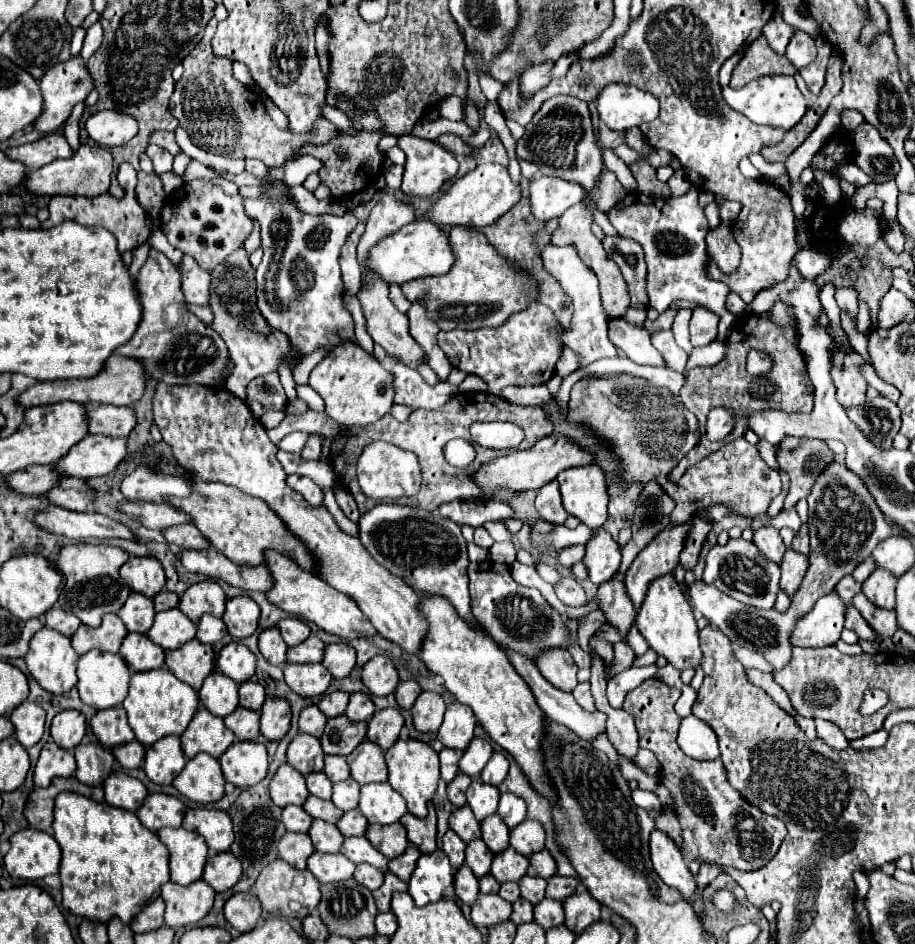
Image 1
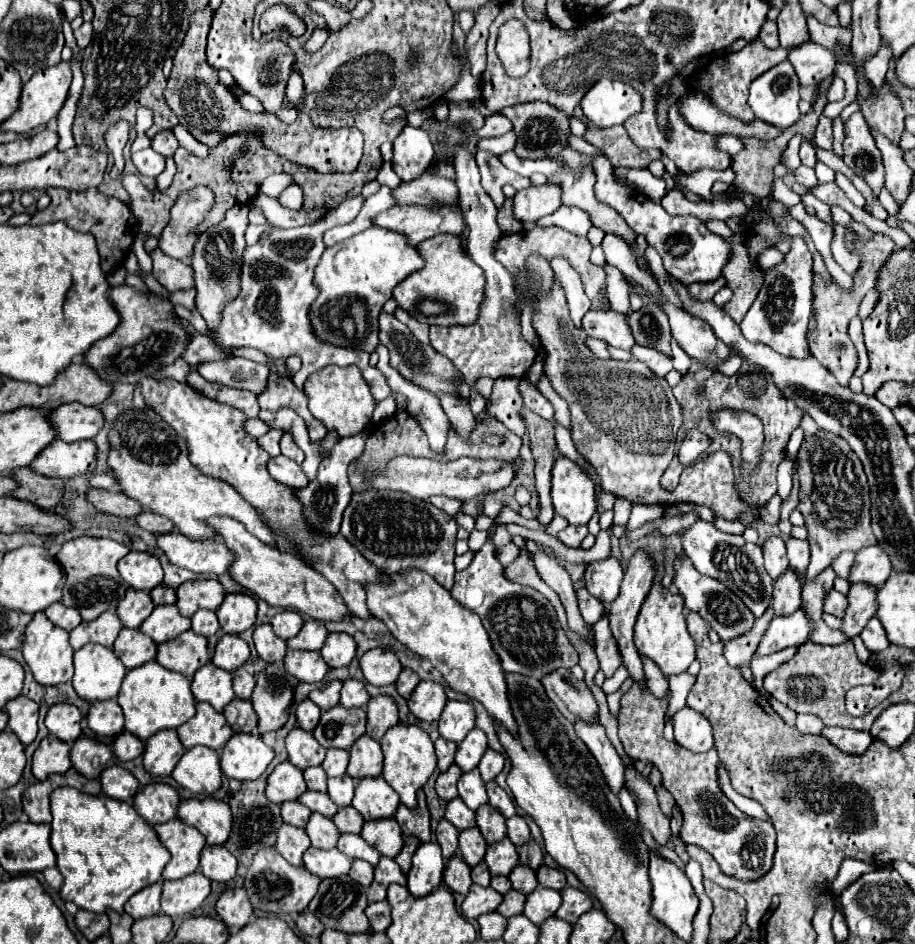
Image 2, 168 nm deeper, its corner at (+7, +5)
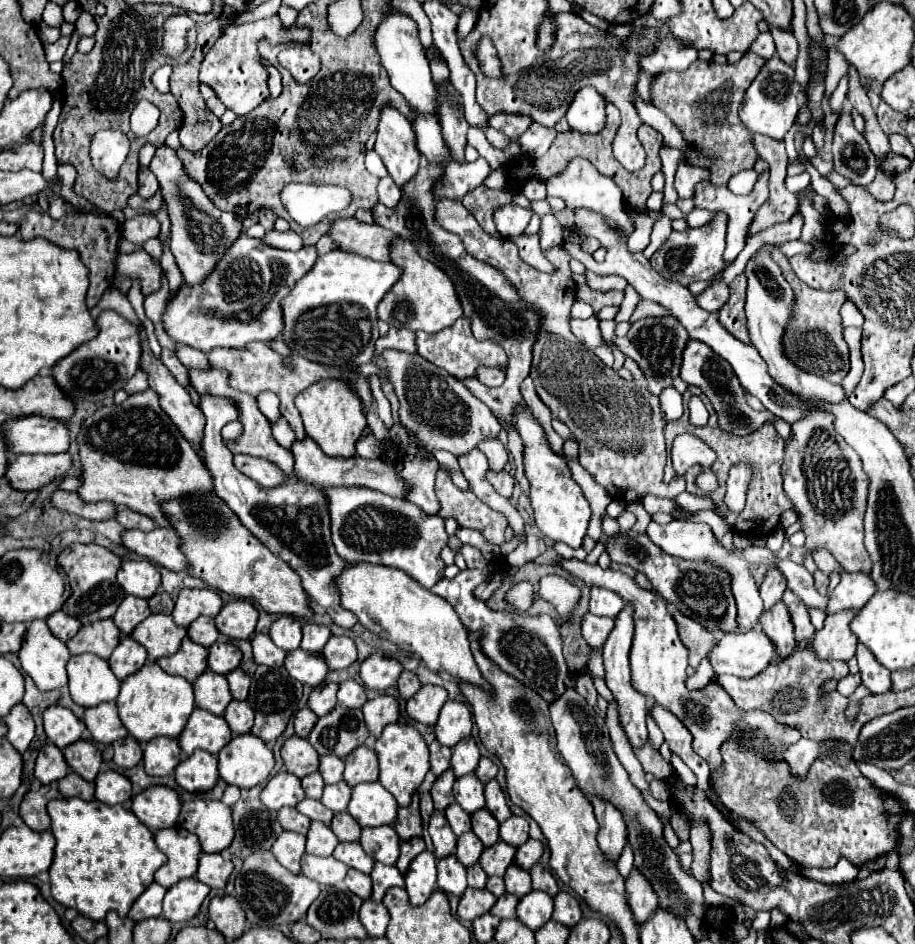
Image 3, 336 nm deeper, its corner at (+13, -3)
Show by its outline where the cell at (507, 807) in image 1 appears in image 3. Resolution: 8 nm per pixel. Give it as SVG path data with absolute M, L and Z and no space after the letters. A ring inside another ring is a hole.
M492 779L490 783L486 783L486 809L500 821L500 823L504 823L510 815L512 815L512 811L510 811L510 807L508 807L508 803L506 803L506 795L504 795L504 791L502 791L502 787L498 785L498 781L496 779Z

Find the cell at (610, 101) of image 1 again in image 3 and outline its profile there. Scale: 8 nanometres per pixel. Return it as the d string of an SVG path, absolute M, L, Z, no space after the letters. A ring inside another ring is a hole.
M582 87L566 111L566 121L574 131L600 133L606 123L604 107L606 101L594 87Z

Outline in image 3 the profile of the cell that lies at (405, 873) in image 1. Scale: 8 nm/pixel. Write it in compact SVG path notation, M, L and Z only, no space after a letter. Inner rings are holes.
M414 837L414 839L410 839L410 841L402 841L402 843L400 843L400 857L398 857L396 867L398 867L402 873L406 873L410 861L412 861L418 853L422 853L424 849L426 849L426 847L424 847L424 839L422 839L422 837Z

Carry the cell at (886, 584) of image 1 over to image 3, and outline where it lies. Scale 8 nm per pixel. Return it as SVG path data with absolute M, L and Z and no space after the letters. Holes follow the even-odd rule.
M840 611L834 615L828 615L824 621L824 627L816 631L812 643L814 655L822 661L848 661L856 653L856 637L850 631L850 621L854 619L856 611Z

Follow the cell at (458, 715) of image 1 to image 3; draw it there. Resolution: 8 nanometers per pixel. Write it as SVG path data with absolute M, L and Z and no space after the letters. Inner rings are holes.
M448 701L442 707L440 717L434 725L436 739L446 747L454 747L460 739L468 737L472 731L472 713L470 713L470 721L468 721L468 713L470 713L468 705L460 701Z

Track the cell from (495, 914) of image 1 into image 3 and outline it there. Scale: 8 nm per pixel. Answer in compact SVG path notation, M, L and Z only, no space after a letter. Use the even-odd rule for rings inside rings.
M468 887L464 891L464 895L460 897L456 915L458 915L460 921L474 921L482 913L488 913L494 903L496 903L496 897L490 895L490 891Z

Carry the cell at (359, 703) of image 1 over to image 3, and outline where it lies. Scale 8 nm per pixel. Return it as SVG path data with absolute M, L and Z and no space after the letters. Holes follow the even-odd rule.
M348 679L348 681L340 683L338 701L350 709L358 709L366 703L366 689L360 683L356 683L354 679Z

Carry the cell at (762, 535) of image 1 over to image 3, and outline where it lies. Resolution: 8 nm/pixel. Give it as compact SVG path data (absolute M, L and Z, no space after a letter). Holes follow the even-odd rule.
M770 569L760 585L760 597L764 603L764 611L774 607L778 601L782 601L782 595L786 591L786 579L778 569Z

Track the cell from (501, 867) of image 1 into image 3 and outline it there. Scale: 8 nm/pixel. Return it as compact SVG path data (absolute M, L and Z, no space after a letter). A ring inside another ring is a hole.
M498 841L494 847L486 847L480 855L480 865L488 875L504 877L506 869L514 863L516 849L504 841Z

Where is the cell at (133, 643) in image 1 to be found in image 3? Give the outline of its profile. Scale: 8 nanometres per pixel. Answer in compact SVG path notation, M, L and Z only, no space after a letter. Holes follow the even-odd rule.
M124 637L120 643L118 643L118 647L114 649L114 653L112 653L112 657L110 657L110 667L112 667L112 671L114 671L114 675L122 681L122 679L126 679L128 675L132 675L132 673L136 673L142 665L144 665L144 661L146 661L146 649L140 645L140 643L136 643L134 639L130 639L130 637Z

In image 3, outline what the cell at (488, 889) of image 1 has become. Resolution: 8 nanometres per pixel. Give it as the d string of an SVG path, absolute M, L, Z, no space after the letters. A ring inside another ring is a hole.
M474 863L474 867L468 867L468 885L470 887L482 889L486 885L486 879L488 879L488 875L482 871L480 863Z

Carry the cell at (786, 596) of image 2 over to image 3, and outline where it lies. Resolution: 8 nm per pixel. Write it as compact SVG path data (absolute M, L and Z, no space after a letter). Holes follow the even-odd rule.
M776 603L770 611L766 611L760 617L762 631L768 635L768 639L776 647L776 655L780 659L786 659L794 651L794 627L790 623L790 613L786 611L784 603Z

